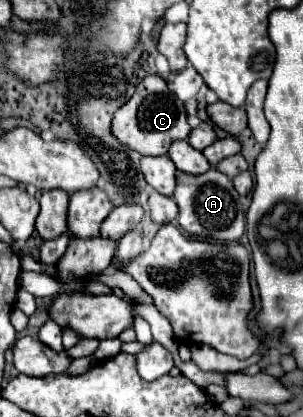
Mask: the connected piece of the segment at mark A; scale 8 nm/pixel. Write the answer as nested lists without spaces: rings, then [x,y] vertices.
[[[214,168],[198,176],[190,176],[178,170],[174,200],[180,208],[178,222],[188,234],[194,234],[212,242],[226,242],[226,244],[238,242],[240,236],[244,234],[246,216],[244,216],[244,206],[240,202],[240,196],[234,190],[232,180]]]

